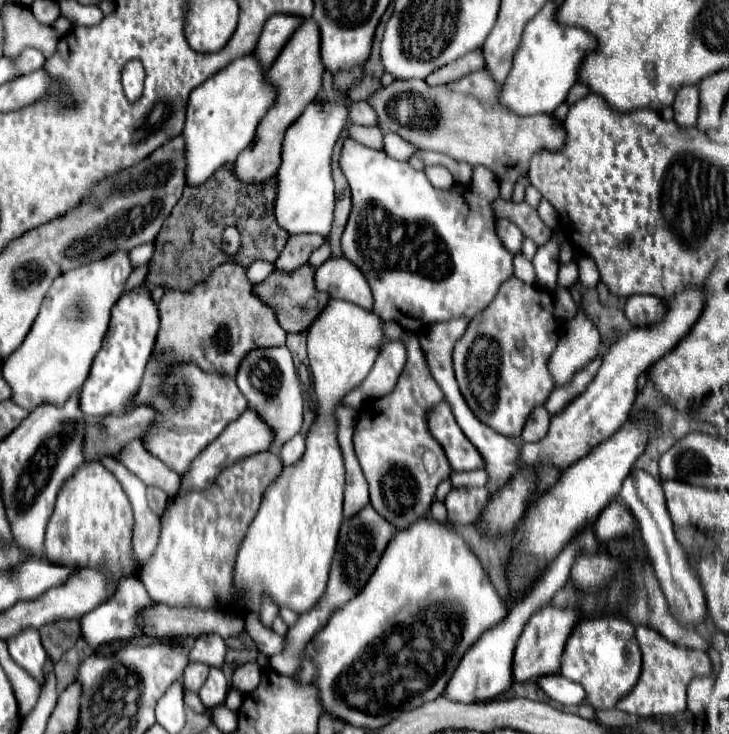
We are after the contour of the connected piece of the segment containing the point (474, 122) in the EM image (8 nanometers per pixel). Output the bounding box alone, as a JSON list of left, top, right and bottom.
[368,70,564,200]

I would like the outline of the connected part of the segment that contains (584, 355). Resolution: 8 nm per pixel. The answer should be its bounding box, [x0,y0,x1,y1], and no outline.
[548,314,600,388]

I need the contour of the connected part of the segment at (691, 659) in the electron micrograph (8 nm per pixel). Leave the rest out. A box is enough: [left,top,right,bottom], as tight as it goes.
[616,626,712,718]

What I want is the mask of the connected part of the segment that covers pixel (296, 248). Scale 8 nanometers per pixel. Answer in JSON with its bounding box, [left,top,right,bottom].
[274,234,326,272]

